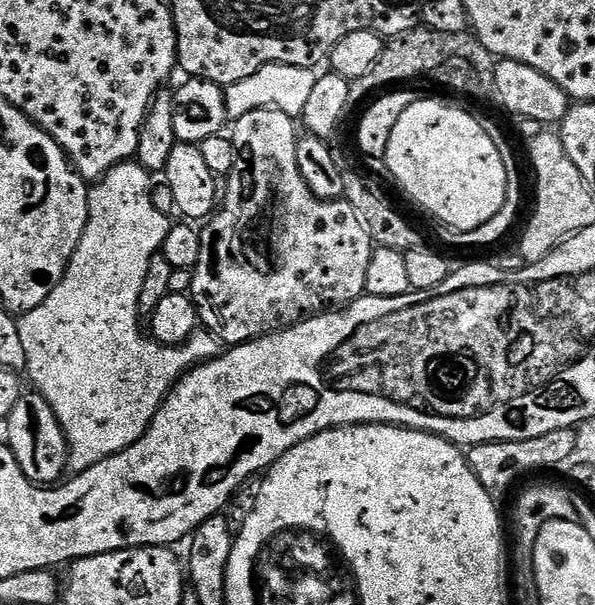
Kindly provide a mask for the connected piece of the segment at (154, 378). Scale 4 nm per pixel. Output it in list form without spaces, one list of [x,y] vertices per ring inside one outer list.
[[[132,159],[122,161],[120,165],[110,169],[100,181],[94,182],[90,186],[87,195],[87,226],[81,235],[81,243],[77,243],[77,251],[71,256],[71,262],[67,265],[65,275],[56,283],[51,294],[45,299],[45,303],[41,303],[41,307],[24,313],[18,318],[21,344],[25,347],[25,359],[27,360],[26,376],[31,376],[32,383],[36,385],[34,388],[37,393],[48,401],[49,407],[53,409],[54,415],[60,421],[60,427],[67,436],[68,451],[70,453],[69,469],[75,475],[84,473],[85,470],[97,463],[108,461],[113,455],[125,451],[130,445],[141,440],[153,423],[153,419],[163,405],[163,401],[171,394],[171,390],[183,378],[184,373],[188,369],[194,369],[196,365],[211,361],[218,357],[221,352],[219,338],[206,331],[196,331],[184,345],[163,345],[160,341],[148,335],[144,326],[143,329],[139,326],[139,320],[141,320],[139,296],[153,256],[152,250],[143,249],[143,221],[159,221],[163,217],[162,211],[155,206],[155,201],[151,198],[151,181],[153,181],[152,174],[148,173],[139,164],[138,160]]]

